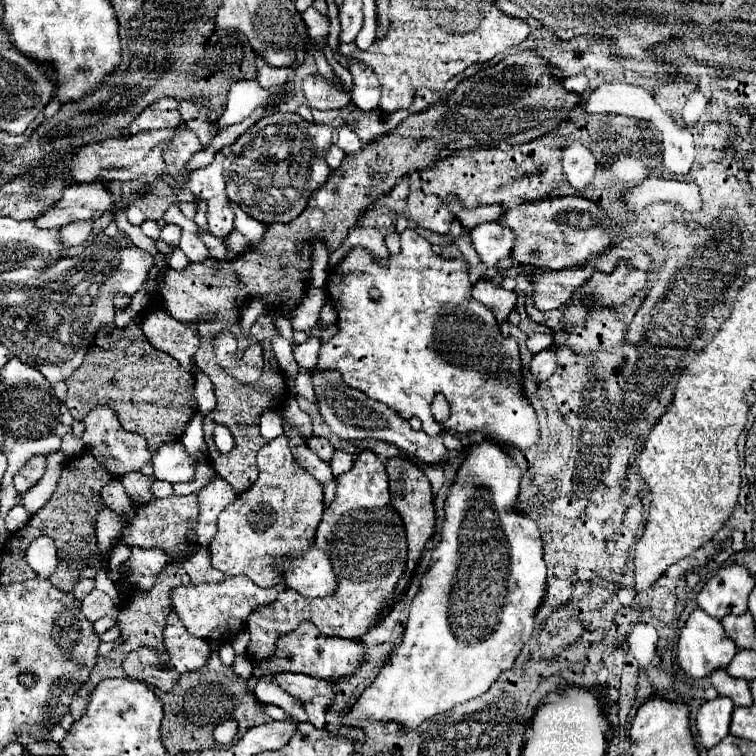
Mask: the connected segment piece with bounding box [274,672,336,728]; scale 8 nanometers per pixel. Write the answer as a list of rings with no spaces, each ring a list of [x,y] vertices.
[[[276,674],[276,682],[280,684],[282,690],[298,698],[308,714],[308,720],[316,726],[322,728],[326,724],[324,720],[324,710],[334,702],[336,698],[336,684],[334,680],[324,680],[324,678],[312,678],[306,674]]]

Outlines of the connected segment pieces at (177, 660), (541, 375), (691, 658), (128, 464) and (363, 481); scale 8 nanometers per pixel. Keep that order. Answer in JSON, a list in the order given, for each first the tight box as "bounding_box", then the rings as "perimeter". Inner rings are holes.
[{"bounding_box":[164,608,212,678],"perimeter":[[[174,608],[172,614],[168,614],[168,626],[164,628],[164,646],[172,656],[172,670],[176,670],[176,678],[182,672],[204,666],[204,662],[208,662],[208,656],[212,656],[206,640],[198,640],[190,636],[188,630],[184,630],[184,624],[180,622]]]},{"bounding_box":[530,348,556,384],"perimeter":[[[548,348],[548,350],[542,350],[540,354],[534,356],[530,372],[534,374],[536,382],[542,384],[542,382],[546,382],[550,378],[550,374],[554,372],[554,368],[556,368],[556,350]]]},{"bounding_box":[676,608,738,680],"perimeter":[[[696,608],[690,618],[686,620],[682,632],[680,632],[680,640],[678,640],[678,656],[676,662],[678,666],[684,670],[684,674],[692,680],[700,680],[710,676],[714,670],[718,668],[726,668],[730,664],[730,660],[734,658],[734,654],[738,652],[738,648],[734,646],[734,642],[726,636],[720,620],[710,618],[708,614],[704,614],[704,610]]]},{"bounding_box":[82,406,150,480],"perimeter":[[[98,406],[84,418],[84,424],[86,424],[86,430],[82,434],[82,440],[88,448],[88,452],[116,478],[122,480],[130,472],[140,472],[150,462],[150,452],[148,452],[146,440],[136,432],[124,430],[120,426],[114,410],[106,408],[106,406]]]},{"bounding_box":[246,450,408,662],"perimeter":[[[362,450],[354,460],[352,470],[338,476],[336,486],[336,496],[318,524],[316,546],[332,558],[338,590],[328,598],[304,598],[302,594],[296,594],[296,590],[284,588],[274,606],[258,608],[248,620],[250,644],[246,654],[252,660],[262,662],[264,658],[272,658],[272,654],[276,654],[278,638],[296,630],[302,620],[314,622],[320,632],[328,636],[362,638],[390,612],[388,602],[392,600],[396,582],[404,576],[408,542],[402,518],[390,502],[384,464],[372,450]]]}]

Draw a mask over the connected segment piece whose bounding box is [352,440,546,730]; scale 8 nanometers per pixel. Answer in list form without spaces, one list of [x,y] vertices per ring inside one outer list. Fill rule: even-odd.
[[[482,440],[482,442],[470,446],[468,456],[464,458],[464,462],[458,468],[456,480],[450,486],[450,492],[448,492],[448,498],[446,498],[446,506],[444,506],[446,520],[444,520],[444,526],[442,526],[442,538],[440,538],[438,546],[432,552],[432,566],[424,572],[424,578],[422,578],[422,584],[420,584],[420,592],[416,594],[412,606],[410,606],[410,616],[408,616],[404,640],[394,650],[392,658],[382,666],[382,670],[378,672],[376,680],[356,700],[352,710],[360,718],[376,718],[376,720],[384,720],[384,722],[396,720],[404,730],[414,730],[424,720],[432,718],[434,714],[446,712],[446,710],[450,710],[450,708],[454,708],[454,706],[458,706],[458,704],[462,704],[462,702],[466,702],[470,698],[480,696],[480,690],[488,690],[486,686],[492,684],[500,676],[500,672],[512,668],[516,656],[520,654],[522,646],[528,642],[528,636],[532,634],[534,614],[536,614],[536,610],[538,610],[538,606],[540,606],[540,602],[544,598],[544,592],[546,592],[546,562],[544,562],[544,548],[542,548],[542,538],[540,538],[540,532],[538,532],[538,524],[532,518],[528,518],[526,514],[518,512],[518,506],[516,506],[518,490],[520,490],[520,478],[522,478],[520,468],[516,466],[516,462],[498,444],[494,444],[490,440]]]

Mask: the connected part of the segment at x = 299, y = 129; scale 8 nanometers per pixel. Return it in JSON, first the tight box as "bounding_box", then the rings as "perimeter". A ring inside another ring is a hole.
{"bounding_box":[224,112,334,222],"perimeter":[[[272,112],[264,116],[252,130],[246,130],[228,150],[224,168],[246,168],[238,170],[234,182],[266,182],[266,194],[270,200],[256,202],[252,206],[240,204],[240,208],[260,220],[260,222],[292,222],[306,208],[314,190],[318,190],[332,174],[332,168],[326,164],[326,154],[332,146],[334,126],[310,124],[296,112]],[[294,156],[300,156],[300,166]],[[292,188],[292,198],[286,198],[286,190]]]}

